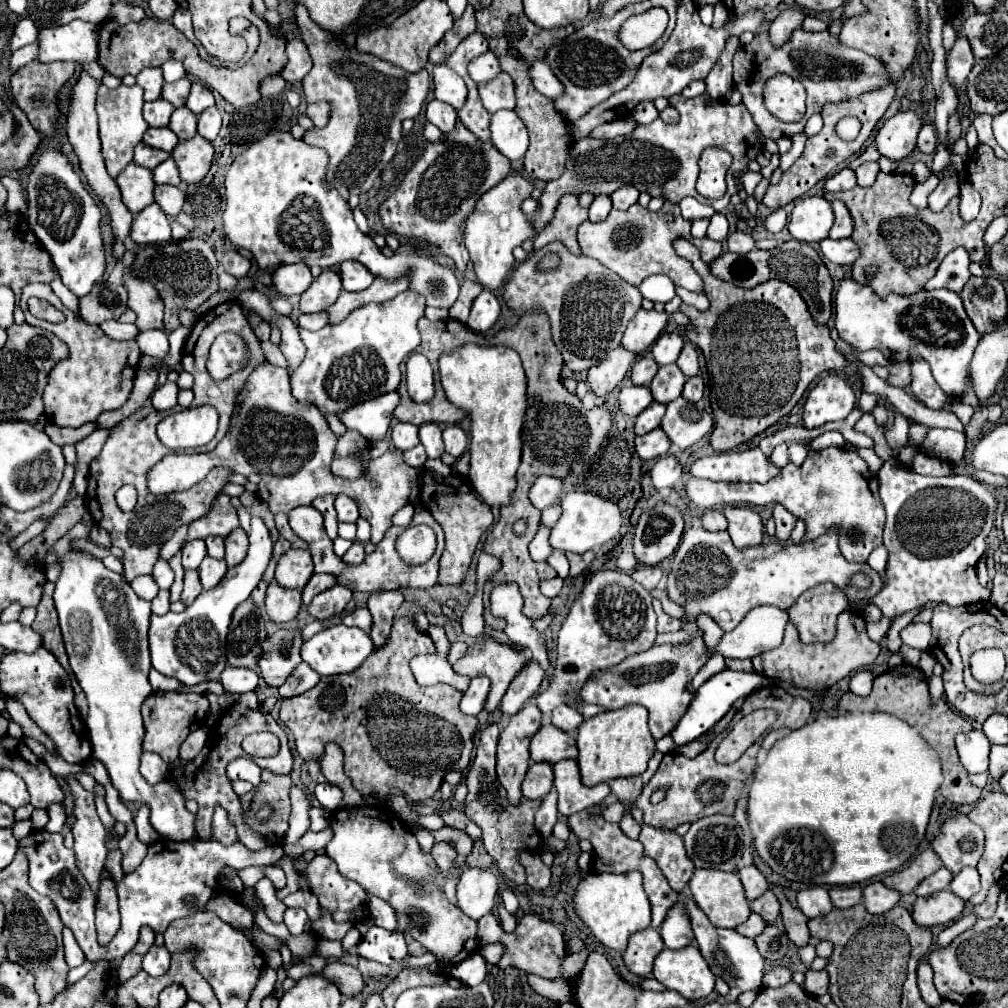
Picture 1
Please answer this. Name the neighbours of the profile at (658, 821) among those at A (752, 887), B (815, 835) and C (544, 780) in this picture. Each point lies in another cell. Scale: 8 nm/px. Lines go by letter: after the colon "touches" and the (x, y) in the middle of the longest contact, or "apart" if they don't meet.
A: apart
B: touches (751, 776)
C: apart

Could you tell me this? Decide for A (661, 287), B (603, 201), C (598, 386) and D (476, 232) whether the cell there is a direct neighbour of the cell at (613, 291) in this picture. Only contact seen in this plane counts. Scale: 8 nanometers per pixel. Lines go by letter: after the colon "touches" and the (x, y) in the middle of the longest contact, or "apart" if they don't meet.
A: touches (640, 292)
B: apart
C: touches (604, 357)
D: touches (510, 275)

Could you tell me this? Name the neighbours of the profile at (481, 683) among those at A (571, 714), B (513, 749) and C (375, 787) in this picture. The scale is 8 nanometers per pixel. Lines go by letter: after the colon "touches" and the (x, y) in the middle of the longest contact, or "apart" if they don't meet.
A: apart
B: apart
C: touches (462, 710)

